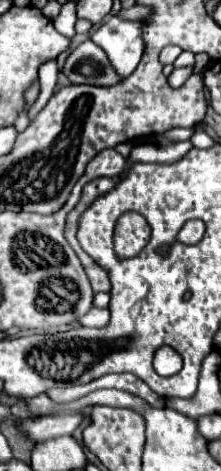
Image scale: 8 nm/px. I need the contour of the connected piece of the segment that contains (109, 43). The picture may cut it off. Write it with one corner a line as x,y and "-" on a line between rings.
113,16
91,36
91,40
107,52
115,72
121,76
129,76
143,56
145,44
141,28
143,20
123,20

